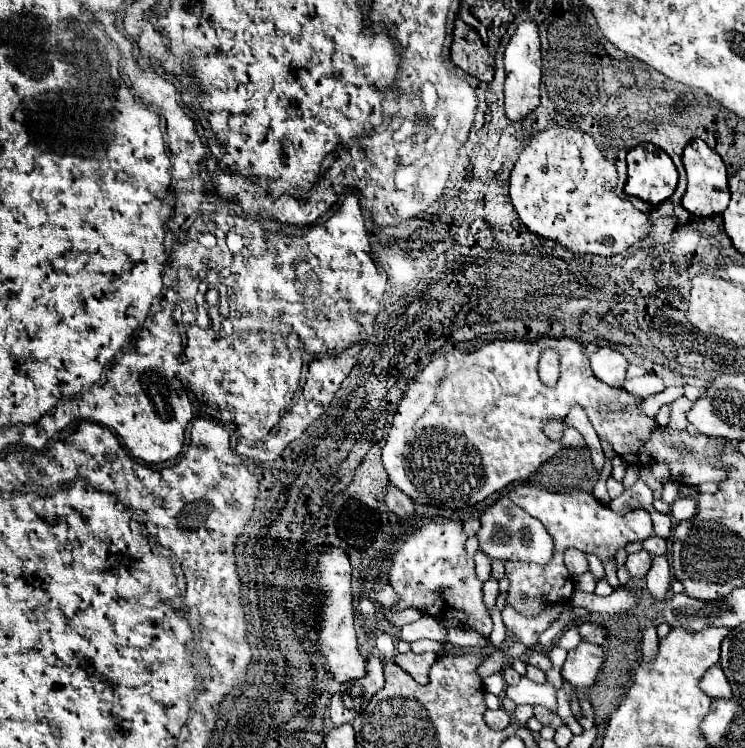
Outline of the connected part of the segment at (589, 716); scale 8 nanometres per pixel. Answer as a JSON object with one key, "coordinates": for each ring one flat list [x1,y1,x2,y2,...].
{"coordinates":[[587,699,581,701,581,711,579,711,577,721,581,723,583,729,591,729,593,727,593,707,591,707,591,703]]}

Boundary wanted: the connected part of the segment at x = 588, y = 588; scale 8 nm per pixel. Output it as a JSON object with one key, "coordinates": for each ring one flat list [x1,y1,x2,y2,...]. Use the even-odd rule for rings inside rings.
{"coordinates":[[587,571,587,573,583,573,579,579,575,579,575,589,583,591,583,593,593,593,593,589,595,589,595,579,593,579,593,575]]}

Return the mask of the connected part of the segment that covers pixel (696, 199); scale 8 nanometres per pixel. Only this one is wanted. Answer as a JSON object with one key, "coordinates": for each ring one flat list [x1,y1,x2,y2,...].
{"coordinates":[[691,141,691,145,687,145,687,149,683,151,683,165,687,171,687,179,689,179,687,191,683,195,683,207,697,217,721,215,729,205,727,169,725,169,725,163,721,161,721,157,711,147,707,147,707,143]]}

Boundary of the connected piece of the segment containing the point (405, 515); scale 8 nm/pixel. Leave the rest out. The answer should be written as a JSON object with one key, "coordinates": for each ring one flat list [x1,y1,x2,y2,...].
{"coordinates":[[389,485,389,489,387,489,385,503,387,503,389,511,395,513,395,515,397,515,399,519,403,519,403,521,407,521,407,519,411,519,411,517,415,515,413,501,411,501,407,495,399,493,399,489,395,489,393,485]]}

